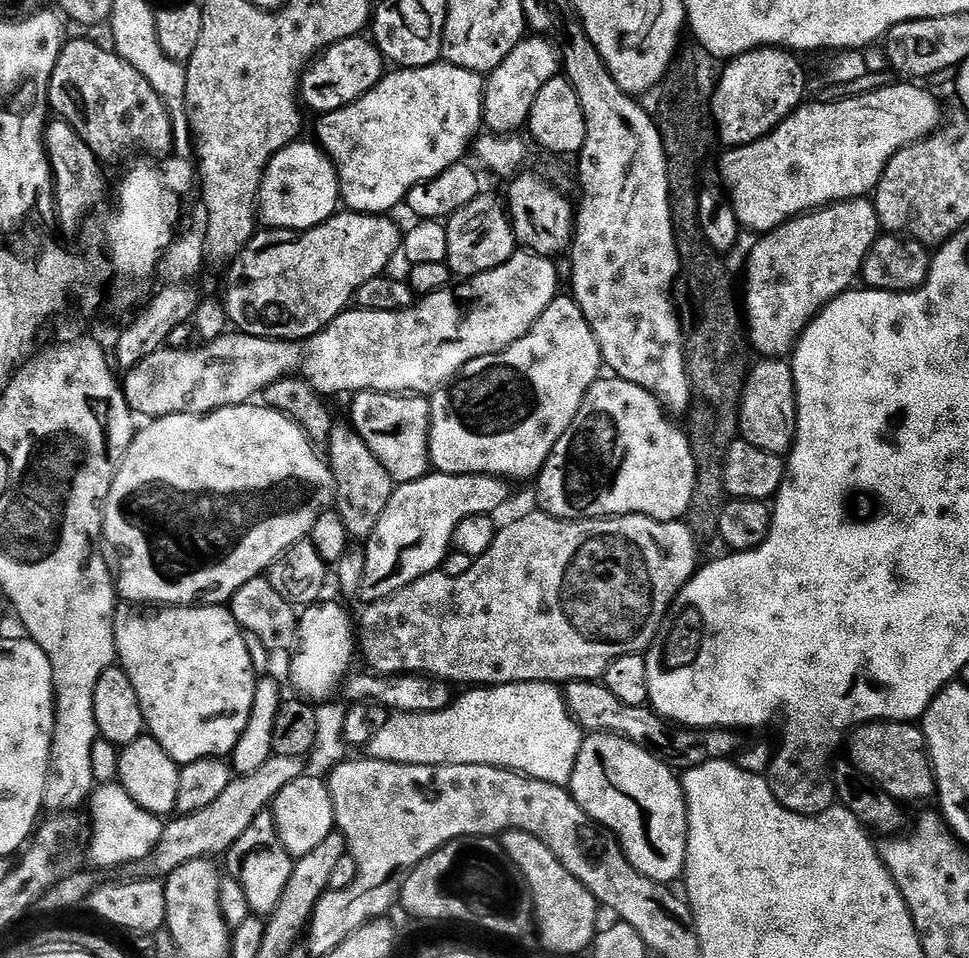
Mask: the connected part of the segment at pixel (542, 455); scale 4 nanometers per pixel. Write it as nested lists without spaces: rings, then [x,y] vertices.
[[[557,295],[522,338],[502,352],[474,358],[446,386],[431,393],[428,425],[431,467],[437,473],[446,475],[539,477],[540,469],[554,450],[556,439],[566,434],[582,406],[585,394],[601,375],[600,368],[600,347],[594,338],[594,330],[571,295]]]

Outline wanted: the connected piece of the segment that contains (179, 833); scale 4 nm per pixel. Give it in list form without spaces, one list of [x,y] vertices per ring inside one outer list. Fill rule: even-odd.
[[[273,754],[264,766],[249,776],[237,775],[232,779],[230,786],[226,786],[226,790],[222,790],[222,794],[218,794],[218,798],[210,802],[206,810],[185,812],[177,815],[177,820],[169,819],[163,825],[163,836],[158,847],[161,873],[173,872],[187,860],[206,860],[227,854],[251,823],[271,805],[279,792],[299,776],[305,775],[304,763],[298,756]]]

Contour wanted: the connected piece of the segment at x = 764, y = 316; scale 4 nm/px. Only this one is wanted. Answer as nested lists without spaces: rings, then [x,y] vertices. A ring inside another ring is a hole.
[[[853,198],[851,200],[838,200],[828,204],[823,208],[818,208],[805,212],[798,216],[793,216],[792,219],[785,221],[784,224],[779,224],[774,231],[761,235],[760,240],[752,248],[752,253],[748,256],[748,289],[743,289],[742,292],[742,312],[746,317],[746,336],[750,341],[751,347],[757,348],[760,351],[759,355],[764,358],[784,358],[793,351],[794,345],[800,338],[800,333],[808,327],[809,320],[828,304],[829,301],[840,296],[843,292],[849,291],[853,287],[852,284],[861,275],[864,267],[864,260],[868,256],[868,252],[872,249],[872,243],[876,237],[881,235],[880,219],[876,213],[876,205],[868,198]]]

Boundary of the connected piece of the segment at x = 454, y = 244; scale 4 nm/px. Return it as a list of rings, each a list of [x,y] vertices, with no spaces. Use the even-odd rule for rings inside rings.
[[[492,194],[475,195],[453,212],[446,222],[446,263],[458,278],[471,278],[504,265],[517,251],[518,241],[505,205]]]

